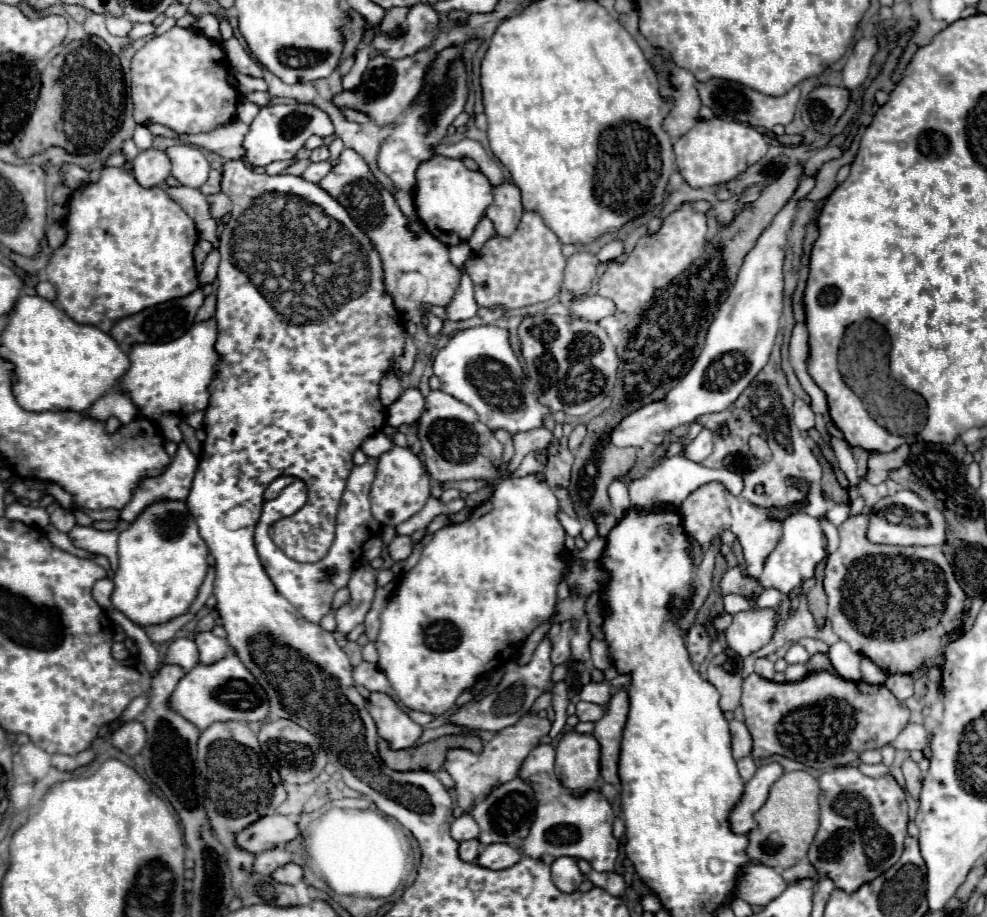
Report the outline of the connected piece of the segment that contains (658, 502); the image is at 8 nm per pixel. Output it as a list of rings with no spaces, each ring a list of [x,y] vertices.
[[[672,456],[672,458],[666,458],[664,462],[660,462],[656,468],[652,468],[646,476],[630,482],[630,486],[628,486],[630,502],[632,502],[632,506],[644,508],[644,510],[658,510],[658,508],[676,510],[690,496],[690,492],[694,492],[696,488],[700,488],[702,484],[708,484],[712,480],[720,480],[722,484],[726,484],[734,496],[740,496],[740,492],[744,488],[740,474],[734,474],[730,470],[710,470],[692,460],[684,460],[684,456]]]

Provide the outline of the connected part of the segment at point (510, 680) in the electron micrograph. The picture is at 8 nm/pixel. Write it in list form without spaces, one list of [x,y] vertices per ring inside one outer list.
[[[542,640],[538,644],[538,648],[534,650],[528,664],[524,664],[524,666],[512,664],[510,668],[506,668],[506,674],[502,676],[500,684],[490,694],[464,704],[456,714],[452,714],[450,724],[468,728],[468,730],[488,730],[488,732],[500,732],[506,726],[516,724],[532,708],[534,700],[552,686],[552,682],[550,682],[550,672],[552,672],[550,650],[552,650],[552,642]]]

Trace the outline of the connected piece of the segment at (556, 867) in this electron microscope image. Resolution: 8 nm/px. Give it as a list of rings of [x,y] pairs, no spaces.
[[[556,858],[552,864],[552,882],[556,884],[556,888],[564,894],[568,892],[576,892],[578,886],[582,884],[584,876],[578,870],[578,864],[574,858]]]

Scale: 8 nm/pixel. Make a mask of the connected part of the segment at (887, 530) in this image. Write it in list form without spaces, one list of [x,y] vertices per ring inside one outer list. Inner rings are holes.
[[[900,490],[882,498],[870,512],[868,540],[874,544],[900,544],[900,546],[944,546],[948,542],[948,524],[944,514],[928,506],[910,490]]]

